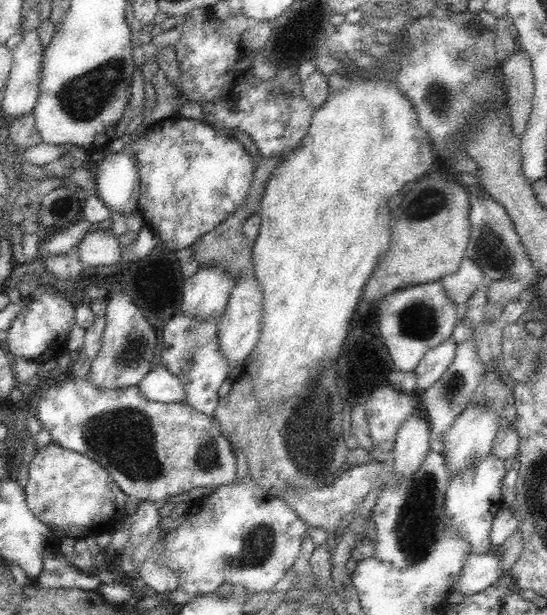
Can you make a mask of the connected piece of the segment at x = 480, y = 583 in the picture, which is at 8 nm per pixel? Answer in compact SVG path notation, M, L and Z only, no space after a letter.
M471 552L463 565L457 591L464 596L477 593L494 584L501 576L503 572L497 552Z

